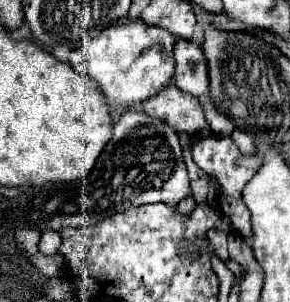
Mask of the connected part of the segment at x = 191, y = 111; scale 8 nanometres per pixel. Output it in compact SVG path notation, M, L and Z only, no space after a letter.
M167 85L161 93L145 101L143 109L151 117L159 117L161 121L167 121L167 125L171 125L175 131L195 133L201 129L209 129L199 99L179 91L173 85Z

